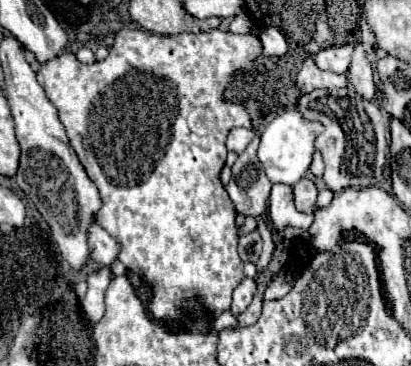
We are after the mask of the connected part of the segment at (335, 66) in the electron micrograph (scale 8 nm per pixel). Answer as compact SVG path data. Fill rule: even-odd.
M341 45L341 47L327 47L321 49L317 55L313 55L315 63L319 69L323 71L331 71L331 73L347 73L349 63L351 63L351 55L353 55L353 45Z

